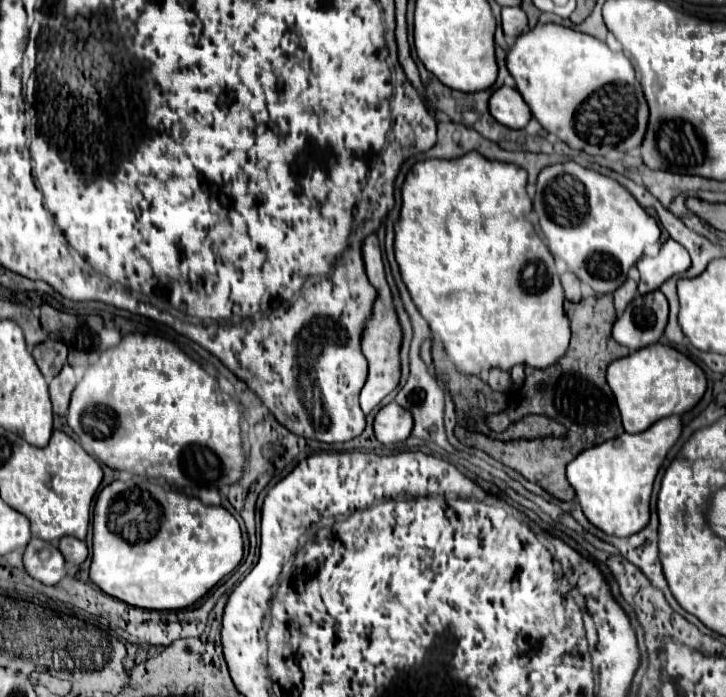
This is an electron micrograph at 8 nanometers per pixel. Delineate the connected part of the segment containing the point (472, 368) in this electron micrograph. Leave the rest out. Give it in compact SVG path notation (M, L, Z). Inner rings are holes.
M471 151L471 153L457 157L457 159L425 159L425 161L415 163L411 167L411 171L407 173L403 189L401 189L403 203L401 203L399 219L395 223L395 259L399 263L401 279L407 285L415 307L419 309L423 319L429 323L433 335L441 339L445 353L455 363L455 367L465 375L485 377L491 367L499 367L499 369L509 371L517 363L545 369L545 367L553 365L569 347L569 321L567 321L565 311L563 311L563 289L561 289L561 283L559 283L555 263L553 263L549 249L535 235L533 225L527 219L531 213L531 199L525 191L525 185L527 185L527 171L525 169L521 169L517 165L501 163L501 161L489 161L489 159L481 157L481 153Z

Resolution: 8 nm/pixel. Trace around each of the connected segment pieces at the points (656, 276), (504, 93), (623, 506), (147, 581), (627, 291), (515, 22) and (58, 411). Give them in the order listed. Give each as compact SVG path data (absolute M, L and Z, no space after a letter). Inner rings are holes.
M669 239L661 245L661 251L657 257L643 257L637 263L637 269L641 273L639 281L639 293L651 293L659 289L669 277L685 273L691 267L691 259L685 247L681 247L677 241Z
M507 85L499 87L491 95L489 111L501 125L507 125L511 129L523 129L531 119L531 111L525 105L521 93Z
M671 415L671 417L659 419L655 425L651 425L643 433L635 433L635 435L623 433L621 437L617 437L613 441L605 441L601 445L581 451L567 465L567 481L575 489L577 501L581 505L581 511L585 513L585 517L597 529L601 529L605 535L629 537L629 535L641 531L649 523L649 499L651 499L655 475L657 475L667 451L673 447L673 443L679 439L679 435L681 435L681 419L677 415Z
M145 477L113 481L97 495L91 581L133 607L185 609L231 573L241 557L241 529L225 507L203 505L201 499L165 491Z
M627 279L613 295L615 295L615 309L617 309L617 313L621 313L625 307L627 307L627 303L635 297L635 293L637 293L637 283L633 281L633 279Z
M503 7L501 9L501 25L503 33L509 39L515 39L527 29L527 15L523 13L521 7Z
M65 365L61 373L49 383L49 395L51 395L55 415L67 415L69 399L71 399L75 385L77 385L77 375L71 369L71 365Z

